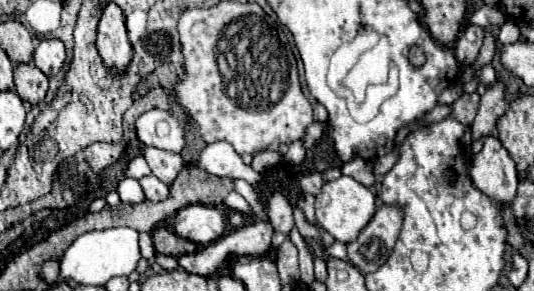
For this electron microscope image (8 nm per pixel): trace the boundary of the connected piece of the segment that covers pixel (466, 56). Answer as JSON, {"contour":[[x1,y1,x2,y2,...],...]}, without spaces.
{"contour":[[479,26,465,28,455,42,457,62,461,66,471,66,477,60,481,46,483,46,483,28,479,28]]}

